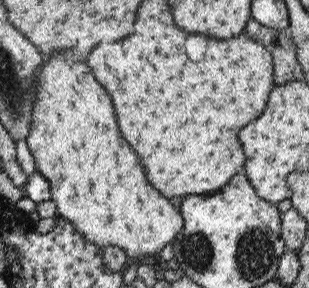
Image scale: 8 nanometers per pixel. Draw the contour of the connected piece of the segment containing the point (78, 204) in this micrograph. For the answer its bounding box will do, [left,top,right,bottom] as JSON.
[24,56,183,263]

